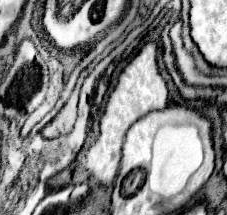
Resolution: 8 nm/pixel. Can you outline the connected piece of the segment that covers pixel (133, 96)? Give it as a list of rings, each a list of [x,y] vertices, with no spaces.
[[[154,42],[144,44],[140,48],[140,52],[132,58],[132,62],[120,72],[118,84],[114,86],[112,94],[108,96],[104,114],[100,118],[100,136],[90,146],[90,150],[86,154],[86,168],[104,186],[112,184],[114,178],[118,176],[120,158],[122,158],[122,142],[124,142],[124,136],[126,136],[128,128],[136,120],[146,116],[148,112],[162,110],[166,106],[166,102],[168,102],[168,86],[166,86],[164,78],[160,76],[156,56],[158,56],[158,46]]]

